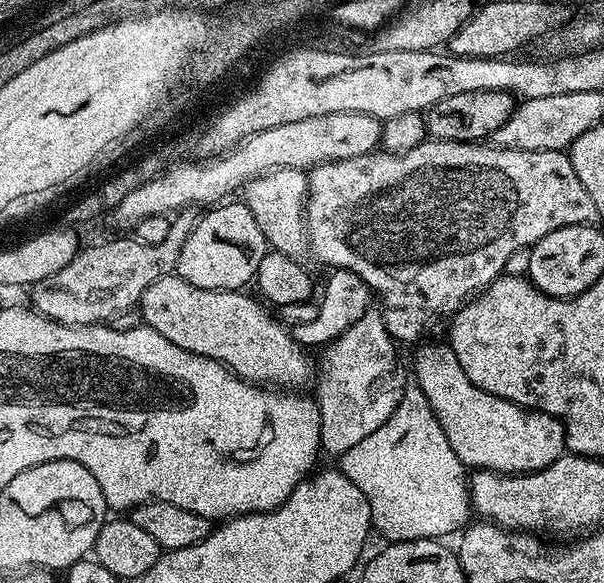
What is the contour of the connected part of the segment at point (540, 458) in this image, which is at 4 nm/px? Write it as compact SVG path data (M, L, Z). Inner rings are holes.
M426 341L417 348L418 356L414 359L414 371L412 373L418 377L416 385L421 388L424 397L428 397L428 405L436 413L438 418L438 426L444 429L444 437L448 437L448 445L452 445L452 449L456 453L456 457L460 457L463 467L467 469L477 469L480 471L495 471L501 475L527 475L528 473L536 473L540 469L544 469L548 465L552 465L552 461L556 461L561 455L567 454L566 449L566 430L564 425L556 417L552 417L543 411L531 411L529 407L522 407L518 403L508 401L504 397L496 397L492 393L488 393L484 389L480 389L476 385L472 385L472 381L468 381L468 373L464 373L464 369L460 369L460 361L456 361L456 353L442 341Z

